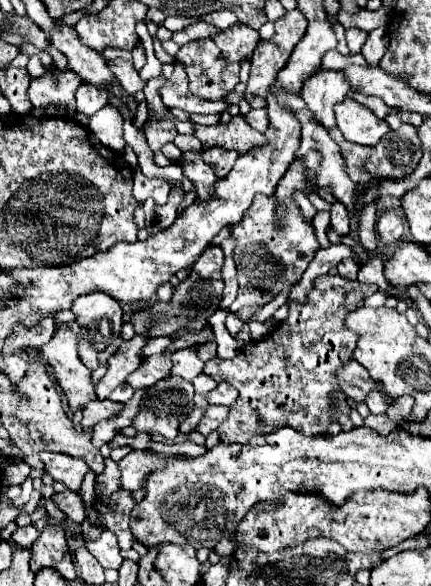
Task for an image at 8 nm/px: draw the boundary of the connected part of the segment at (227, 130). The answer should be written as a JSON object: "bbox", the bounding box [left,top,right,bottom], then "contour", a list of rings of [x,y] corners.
{"bbox":[194,115,268,155],"contour":[[[236,115],[228,125],[194,125],[194,137],[200,139],[202,147],[224,147],[228,151],[236,151],[238,155],[244,155],[256,147],[262,147],[268,143],[268,139],[252,129],[244,117]]]}

